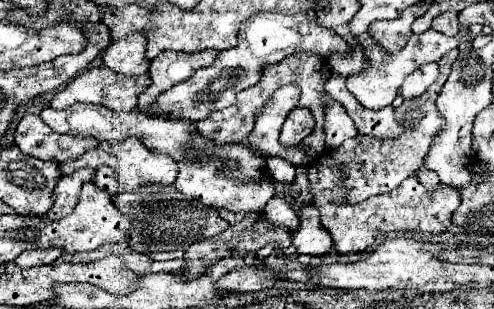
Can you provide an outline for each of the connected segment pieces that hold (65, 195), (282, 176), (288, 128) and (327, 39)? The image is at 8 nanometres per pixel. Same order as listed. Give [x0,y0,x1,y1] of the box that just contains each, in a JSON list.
[[44,169,94,223],[268,157,294,183],[280,107,314,147],[152,11,348,121]]

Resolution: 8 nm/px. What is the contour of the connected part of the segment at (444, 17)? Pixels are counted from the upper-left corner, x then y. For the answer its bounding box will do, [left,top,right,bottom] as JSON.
[432,11,460,36]

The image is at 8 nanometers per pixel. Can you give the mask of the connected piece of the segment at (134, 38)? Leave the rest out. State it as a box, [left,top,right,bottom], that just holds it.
[104,33,150,75]

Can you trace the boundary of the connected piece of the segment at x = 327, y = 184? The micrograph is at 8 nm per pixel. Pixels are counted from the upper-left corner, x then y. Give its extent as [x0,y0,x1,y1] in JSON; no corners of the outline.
[308,151,460,255]

